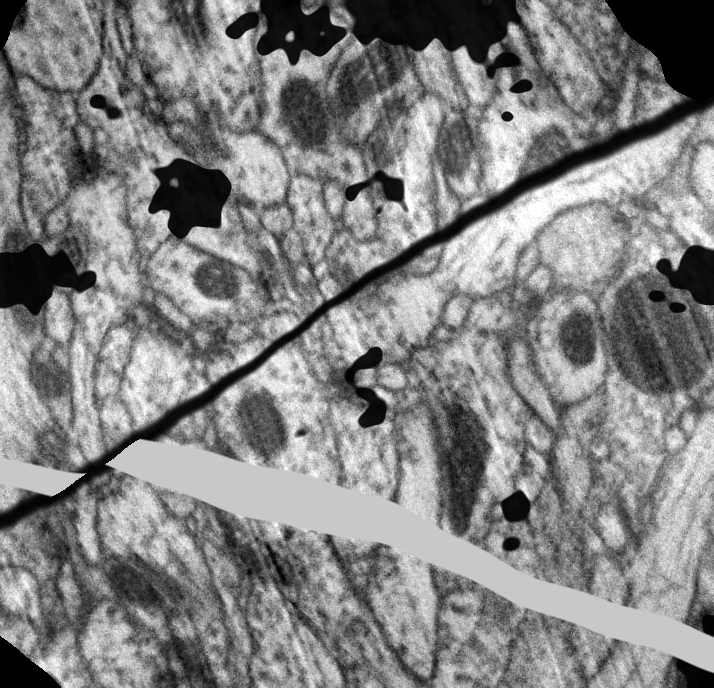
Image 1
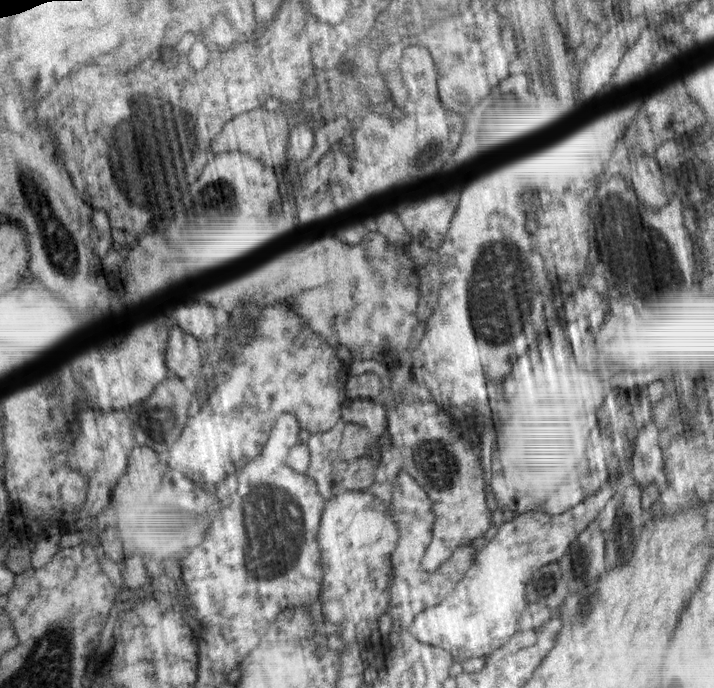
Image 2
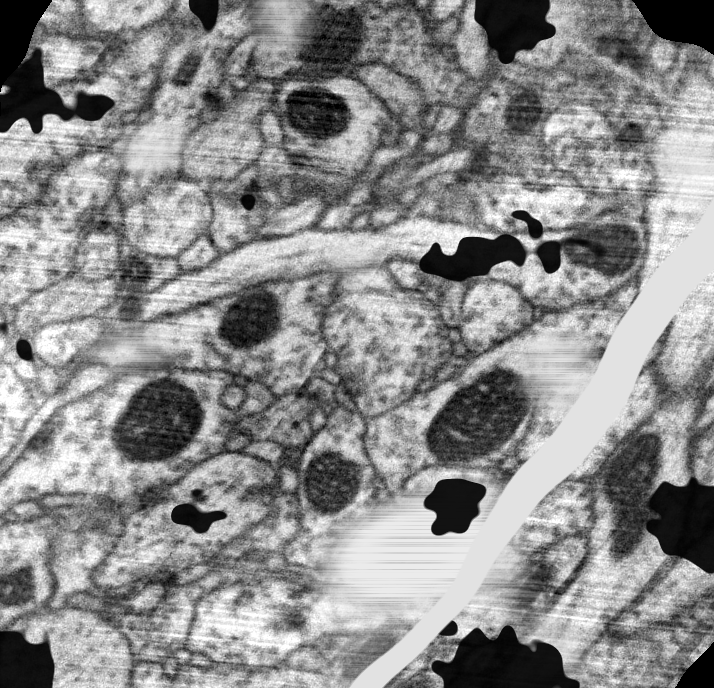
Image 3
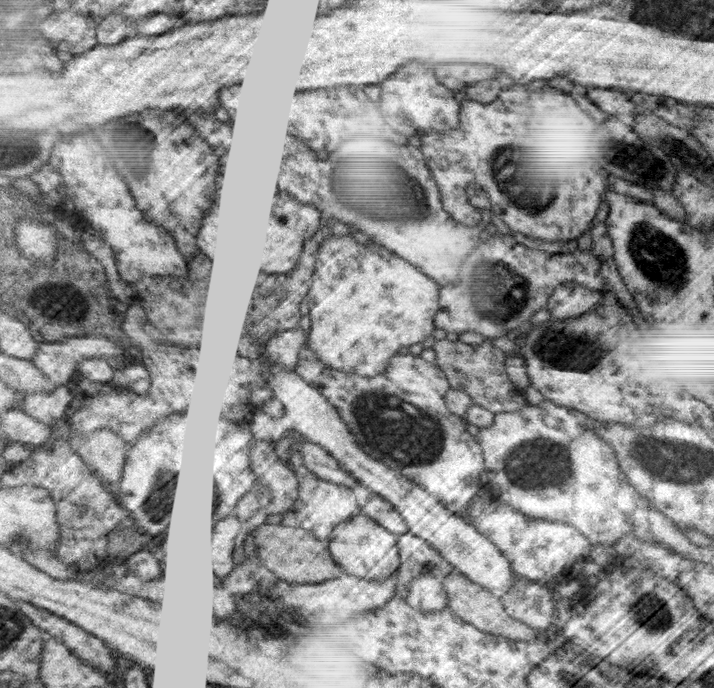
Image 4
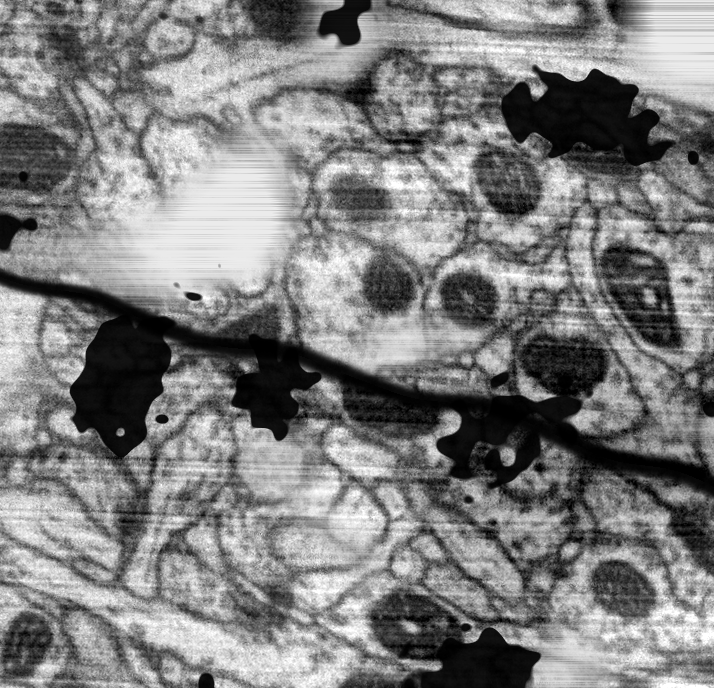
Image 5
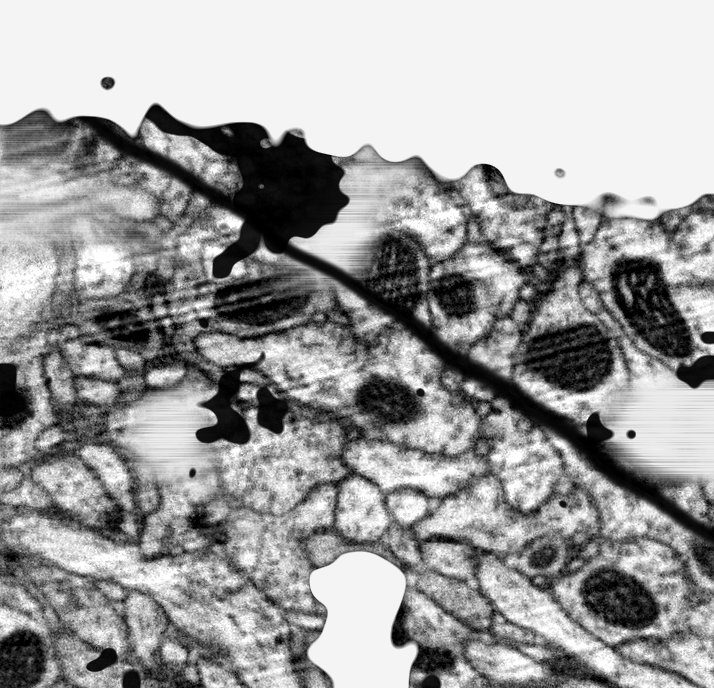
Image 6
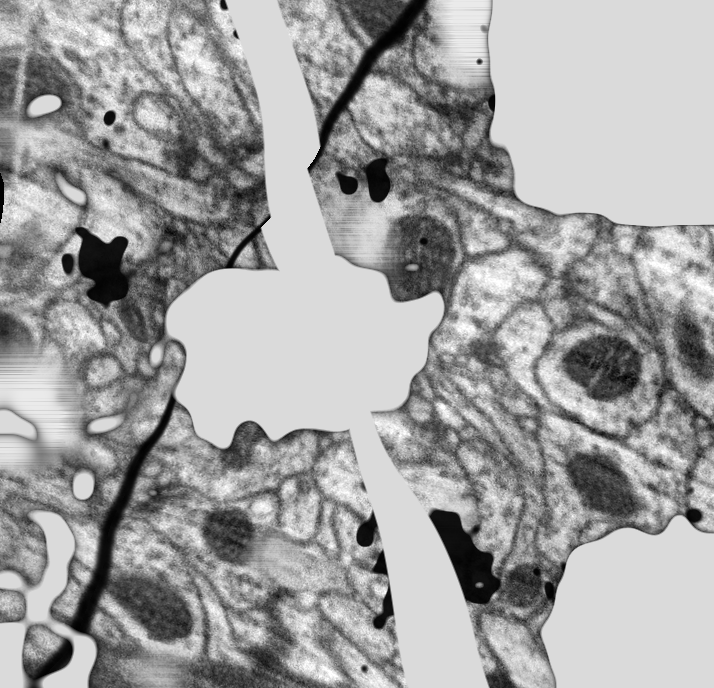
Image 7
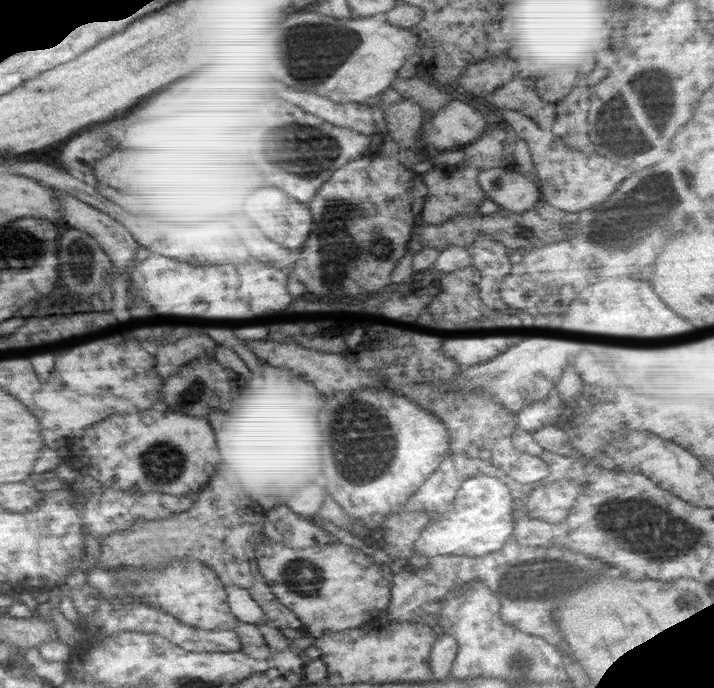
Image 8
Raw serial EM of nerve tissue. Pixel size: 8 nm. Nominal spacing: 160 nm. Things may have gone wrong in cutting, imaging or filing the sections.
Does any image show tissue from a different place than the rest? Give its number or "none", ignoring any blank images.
none

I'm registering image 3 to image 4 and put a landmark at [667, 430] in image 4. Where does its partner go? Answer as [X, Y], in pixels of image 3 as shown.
[125, 540]

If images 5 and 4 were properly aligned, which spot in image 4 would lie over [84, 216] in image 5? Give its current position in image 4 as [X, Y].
[62, 197]

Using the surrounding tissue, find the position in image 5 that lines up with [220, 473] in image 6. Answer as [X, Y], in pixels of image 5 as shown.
[221, 463]

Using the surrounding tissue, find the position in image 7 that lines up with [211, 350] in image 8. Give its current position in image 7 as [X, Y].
[487, 415]

